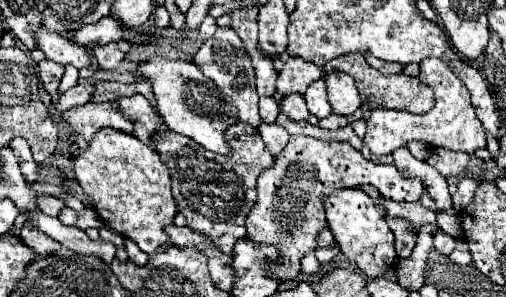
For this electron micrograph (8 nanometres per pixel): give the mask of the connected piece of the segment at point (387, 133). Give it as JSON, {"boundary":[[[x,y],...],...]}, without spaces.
{"boundary":[[[428,58],[426,62],[420,62],[420,80],[426,82],[436,96],[436,104],[428,114],[406,114],[398,110],[376,110],[368,120],[368,130],[364,136],[364,144],[368,144],[370,152],[380,158],[384,154],[392,154],[396,148],[406,148],[412,140],[424,140],[432,148],[448,148],[454,152],[468,152],[472,154],[478,148],[486,148],[484,138],[484,126],[478,122],[470,94],[466,86],[460,82],[460,78],[438,58]]]}

